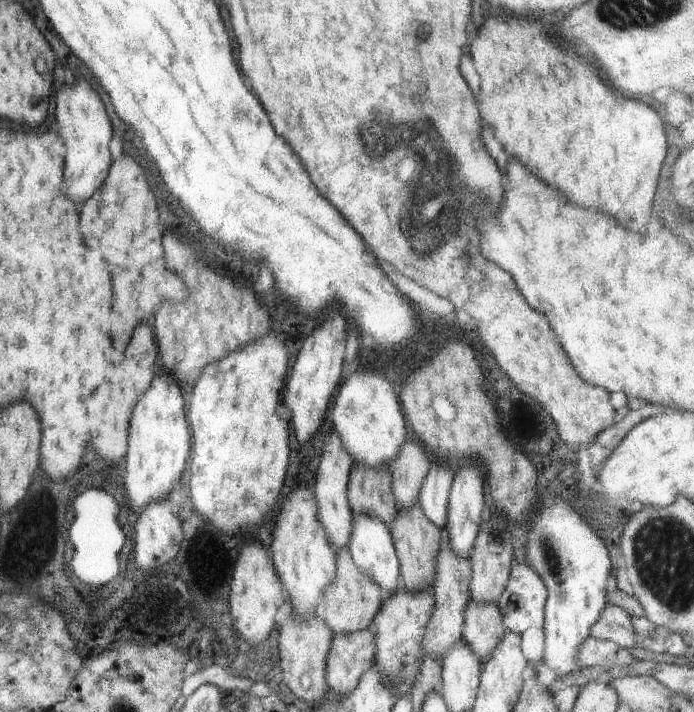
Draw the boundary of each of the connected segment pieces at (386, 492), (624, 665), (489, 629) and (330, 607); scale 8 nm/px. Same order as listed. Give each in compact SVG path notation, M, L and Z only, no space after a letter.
M360 464L352 467L347 492L353 516L376 516L388 528L396 518L397 506L392 492L391 470L364 468Z
M589 637L580 648L578 661L581 668L614 665L624 672L636 662L632 653L632 650L618 647L614 642Z
M471 600L464 619L463 642L478 656L481 664L484 664L507 632L497 604L478 605Z
M342 548L336 558L336 577L323 597L320 618L333 634L349 634L371 627L384 602L380 588L354 565L349 548Z

